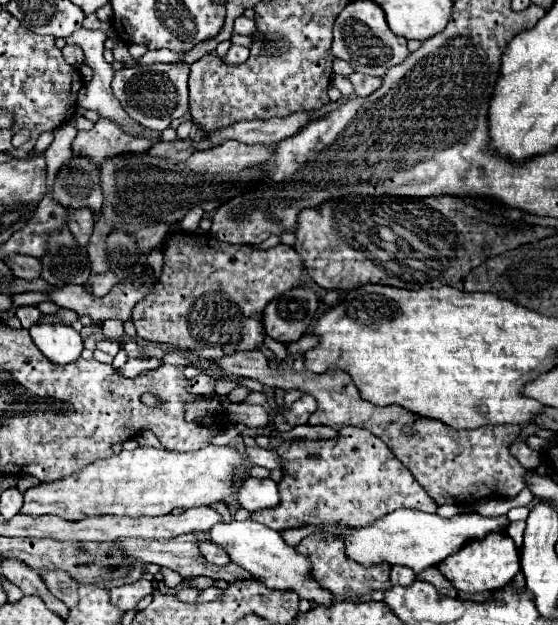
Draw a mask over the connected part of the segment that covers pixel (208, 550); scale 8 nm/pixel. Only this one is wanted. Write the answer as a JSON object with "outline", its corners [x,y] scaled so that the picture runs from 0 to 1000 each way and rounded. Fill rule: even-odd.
{"outline":[[[364,861],[364,864],[357,864],[353,874],[360,877],[360,886],[364,886],[367,896],[375,896],[375,899],[382,899],[382,902],[407,902],[407,899],[410,899],[407,883],[403,883],[392,870]]]}

